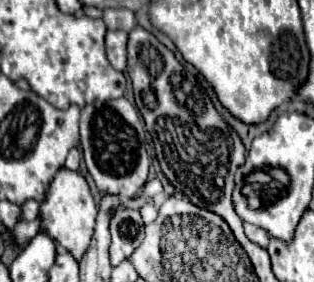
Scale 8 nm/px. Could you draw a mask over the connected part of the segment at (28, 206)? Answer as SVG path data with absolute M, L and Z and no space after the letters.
M37 200L25 202L25 204L21 206L21 212L23 212L23 220L27 220L27 222L35 220L35 218L39 216L39 202L37 202Z

